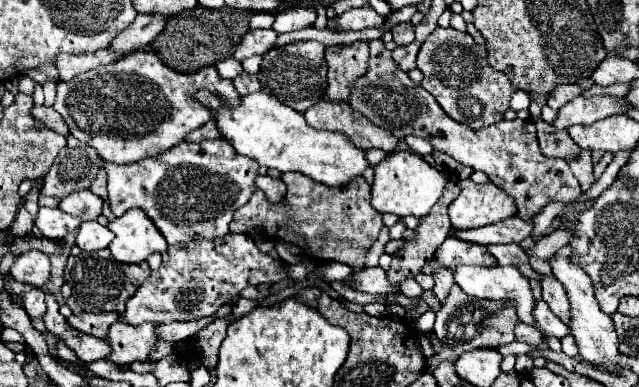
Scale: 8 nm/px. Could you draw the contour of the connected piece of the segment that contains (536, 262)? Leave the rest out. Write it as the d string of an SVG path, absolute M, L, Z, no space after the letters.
M529 249L525 250L525 252L529 258L531 267L535 271L545 275L553 275L552 269L546 261L543 261L535 256L532 256Z

